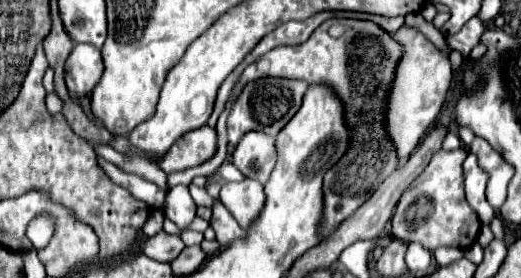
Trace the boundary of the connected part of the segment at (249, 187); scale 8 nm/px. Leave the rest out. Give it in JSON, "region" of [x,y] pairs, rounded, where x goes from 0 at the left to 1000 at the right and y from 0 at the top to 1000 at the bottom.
{"region":[[[476,640],[468,655],[434,655],[422,691],[422,727],[445,763],[461,820],[476,827],[476,813],[499,777],[499,748],[507,748],[507,669]]]}

